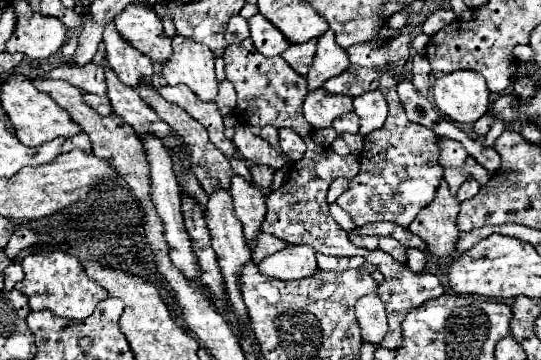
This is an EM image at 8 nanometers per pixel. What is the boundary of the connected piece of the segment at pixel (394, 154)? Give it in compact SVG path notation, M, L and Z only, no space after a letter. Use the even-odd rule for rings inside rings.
M384 73L380 77L380 91L386 95L386 101L388 101L386 123L384 127L364 137L364 149L360 153L360 173L354 179L350 179L350 189L336 201L352 217L356 227L362 227L374 221L390 221L390 223L408 227L414 221L414 217L434 199L434 193L442 179L444 169L438 165L438 149L440 149L438 137L430 129L418 123L410 123L406 119L406 113L396 93L396 85L398 85L398 79L392 73Z

